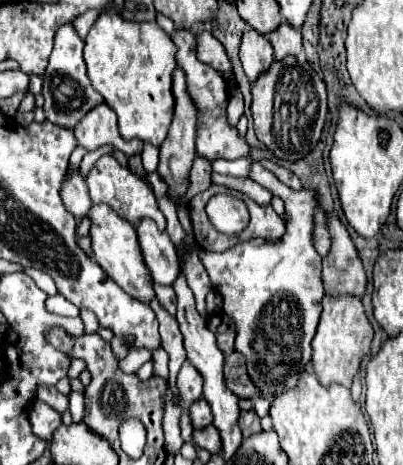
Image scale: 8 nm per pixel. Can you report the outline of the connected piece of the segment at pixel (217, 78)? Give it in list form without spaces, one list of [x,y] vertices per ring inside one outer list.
[[[175,30],[173,32],[173,42],[177,44],[177,64],[185,70],[187,74],[187,86],[189,92],[193,96],[193,100],[197,102],[199,108],[199,134],[197,134],[197,154],[207,158],[207,160],[215,160],[215,158],[227,158],[227,160],[235,160],[241,156],[249,154],[249,146],[243,138],[239,138],[237,128],[231,128],[227,124],[227,84],[221,78],[221,74],[217,70],[213,70],[211,66],[203,64],[197,60],[195,56],[195,34],[191,30]]]

